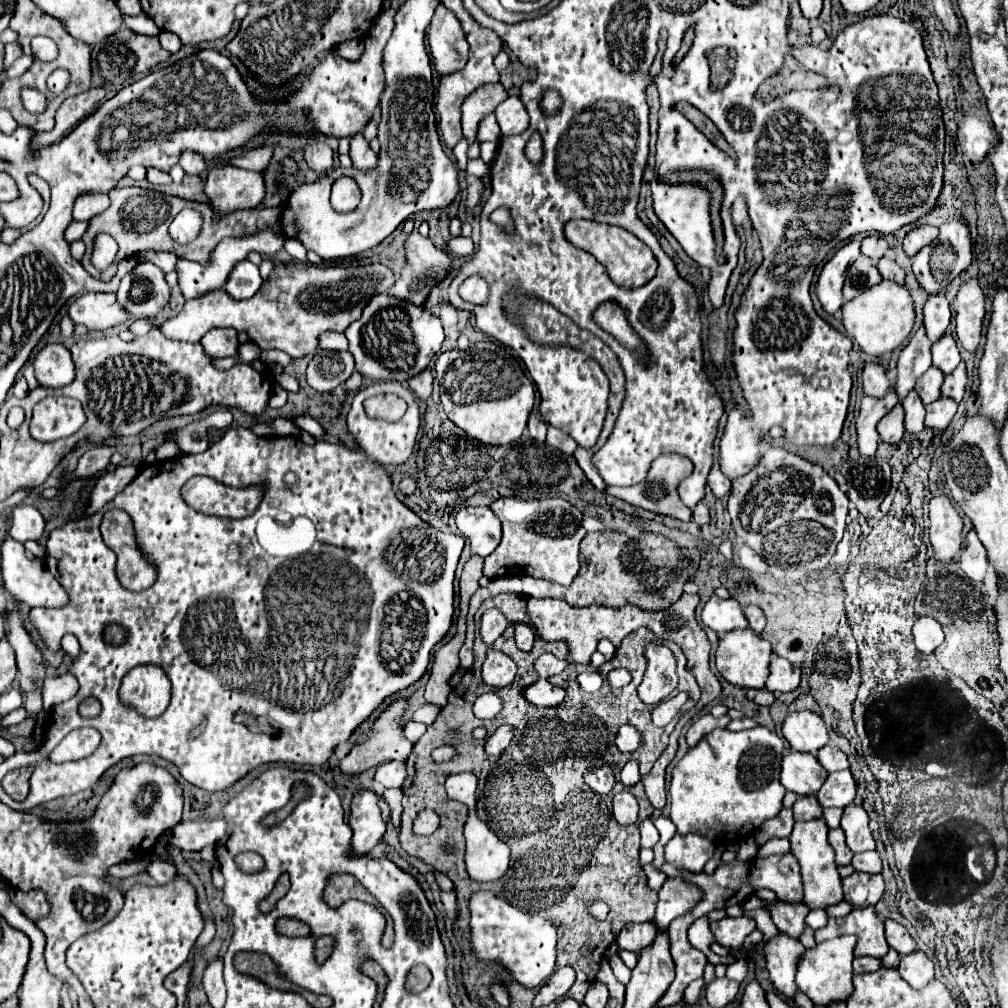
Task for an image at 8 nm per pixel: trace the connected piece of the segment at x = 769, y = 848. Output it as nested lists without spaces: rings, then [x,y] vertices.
[[[773,838],[764,844],[758,857],[772,857],[772,855],[786,855],[790,853],[790,841],[788,838]]]

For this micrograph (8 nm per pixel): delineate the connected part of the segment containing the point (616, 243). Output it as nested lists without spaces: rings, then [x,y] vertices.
[[[572,219],[564,225],[564,237],[574,247],[596,257],[596,261],[606,267],[606,273],[608,273],[610,279],[620,287],[635,289],[654,277],[656,259],[654,259],[652,251],[648,251],[648,247],[644,247],[632,233],[628,233],[628,231],[616,227],[616,225]]]

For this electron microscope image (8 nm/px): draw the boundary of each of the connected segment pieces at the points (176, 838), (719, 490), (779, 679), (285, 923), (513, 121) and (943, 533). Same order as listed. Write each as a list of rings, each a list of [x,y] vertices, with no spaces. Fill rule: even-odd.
[[[222,819],[204,823],[178,823],[170,831],[170,843],[182,851],[200,851],[202,847],[216,843],[226,833],[226,823]]]
[[[718,459],[714,461],[712,471],[710,471],[710,475],[708,475],[708,487],[712,489],[712,493],[714,493],[716,499],[722,499],[722,497],[730,491],[730,479],[720,471]]]
[[[772,657],[766,689],[772,691],[774,695],[782,695],[794,691],[798,685],[800,685],[800,669],[782,657]]]
[[[282,917],[282,921],[278,921],[276,929],[280,933],[280,927],[282,927],[282,933],[284,935],[296,935],[296,937],[310,937],[310,927],[300,921],[300,919],[290,919],[290,917]]]
[[[508,95],[508,99],[498,105],[496,117],[502,129],[502,135],[516,135],[528,129],[528,113],[518,95]]]
[[[934,495],[930,499],[930,543],[934,555],[940,561],[950,561],[960,549],[962,519],[946,495]]]

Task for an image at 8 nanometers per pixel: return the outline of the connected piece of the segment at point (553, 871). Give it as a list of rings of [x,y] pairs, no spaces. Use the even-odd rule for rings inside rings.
[[[502,593],[485,601],[475,615],[475,640],[473,646],[474,667],[466,671],[462,681],[452,689],[446,707],[440,709],[436,721],[428,727],[422,739],[414,745],[410,759],[406,761],[408,777],[402,785],[404,791],[404,813],[400,825],[400,843],[408,855],[414,855],[428,863],[438,873],[452,879],[458,895],[458,909],[460,913],[469,914],[470,897],[480,891],[488,889],[494,895],[506,899],[514,907],[532,913],[544,913],[556,931],[558,931],[558,955],[556,955],[556,969],[570,965],[576,971],[576,981],[566,993],[576,1001],[584,1001],[588,987],[596,981],[596,973],[600,971],[602,957],[606,949],[618,939],[620,931],[628,923],[644,923],[652,921],[654,907],[656,907],[656,893],[646,885],[646,873],[638,865],[638,851],[640,851],[640,833],[638,823],[624,827],[612,817],[612,797],[614,793],[622,791],[624,785],[616,781],[614,789],[608,795],[594,793],[586,783],[584,777],[588,769],[602,763],[612,763],[616,759],[616,731],[620,725],[630,723],[638,727],[644,735],[644,747],[630,755],[638,759],[640,773],[646,775],[652,769],[652,763],[660,757],[664,747],[668,745],[668,735],[672,733],[678,717],[668,723],[666,727],[656,727],[650,719],[652,705],[642,703],[638,697],[638,685],[642,682],[646,669],[644,647],[648,643],[658,645],[656,637],[648,629],[638,629],[634,635],[623,639],[618,651],[623,652],[619,659],[619,666],[627,669],[632,681],[622,689],[612,689],[606,681],[600,691],[586,693],[580,689],[576,677],[582,671],[590,671],[590,665],[568,665],[562,675],[552,677],[550,681],[556,685],[564,685],[566,701],[554,709],[536,709],[522,697],[522,689],[528,687],[538,679],[534,671],[534,661],[542,653],[552,653],[558,659],[568,657],[568,647],[564,643],[548,643],[544,639],[536,639],[532,651],[524,653],[516,647],[514,641],[514,627],[516,623],[530,623],[524,607],[524,597],[518,593]],[[496,607],[508,619],[506,631],[490,645],[506,653],[518,665],[518,673],[512,685],[498,691],[502,697],[502,711],[492,721],[476,719],[472,713],[472,705],[476,697],[486,691],[486,685],[480,677],[480,667],[486,657],[488,645],[482,641],[479,633],[480,620],[483,613]],[[502,723],[514,727],[512,745],[498,757],[484,753],[484,739],[474,739],[472,729],[484,727],[486,731],[494,731]],[[450,729],[456,729],[458,735],[448,735]],[[440,745],[452,745],[456,755],[450,761],[436,763],[432,759],[432,751]],[[470,771],[478,777],[478,791],[476,791],[476,815],[486,821],[486,825],[510,845],[512,857],[508,873],[498,883],[476,883],[466,877],[464,867],[464,837],[462,825],[458,825],[458,817],[450,817],[450,799],[446,797],[444,781],[450,773]],[[422,809],[432,809],[440,817],[440,827],[432,835],[418,837],[412,831],[412,823]],[[452,845],[458,847],[452,853],[446,853],[442,847]],[[590,901],[604,901],[610,907],[610,913],[604,921],[596,921],[588,913]]]

